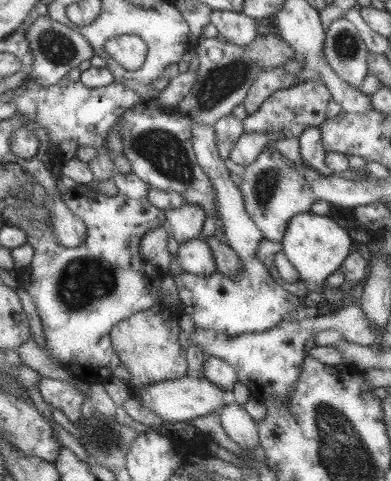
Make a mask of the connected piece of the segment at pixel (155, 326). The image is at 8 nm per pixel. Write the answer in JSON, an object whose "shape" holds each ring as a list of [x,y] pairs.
{"shape":[[[151,309],[138,311],[114,325],[109,335],[110,342],[112,343],[112,347],[116,349],[116,353],[120,357],[120,362],[129,371],[130,378],[126,383],[129,384],[131,390],[138,392],[138,389],[142,389],[148,383],[179,379],[189,374],[186,353],[178,343],[178,335],[181,332],[178,320],[173,320],[170,316],[166,317],[161,311],[154,312]]]}

